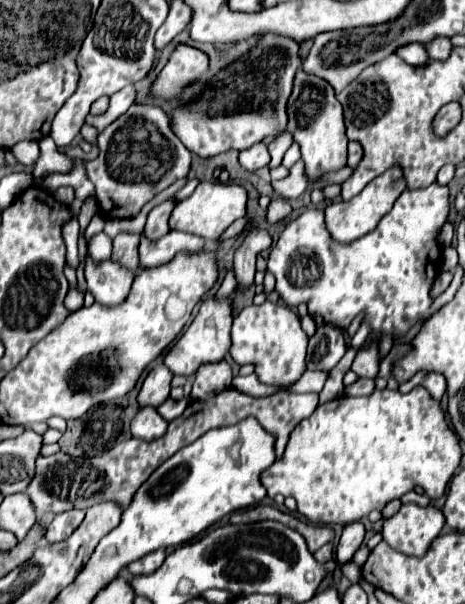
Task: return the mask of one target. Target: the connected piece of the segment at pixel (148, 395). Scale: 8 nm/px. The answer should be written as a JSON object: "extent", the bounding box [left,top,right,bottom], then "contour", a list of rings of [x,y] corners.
{"extent":[137,363,173,407],"contour":[[[163,363],[155,365],[155,367],[147,373],[147,377],[145,377],[143,385],[141,385],[141,391],[139,391],[139,395],[137,395],[139,407],[147,407],[147,405],[159,407],[159,405],[169,397],[171,379],[173,379],[173,375],[169,373],[169,369],[165,369]]]}

